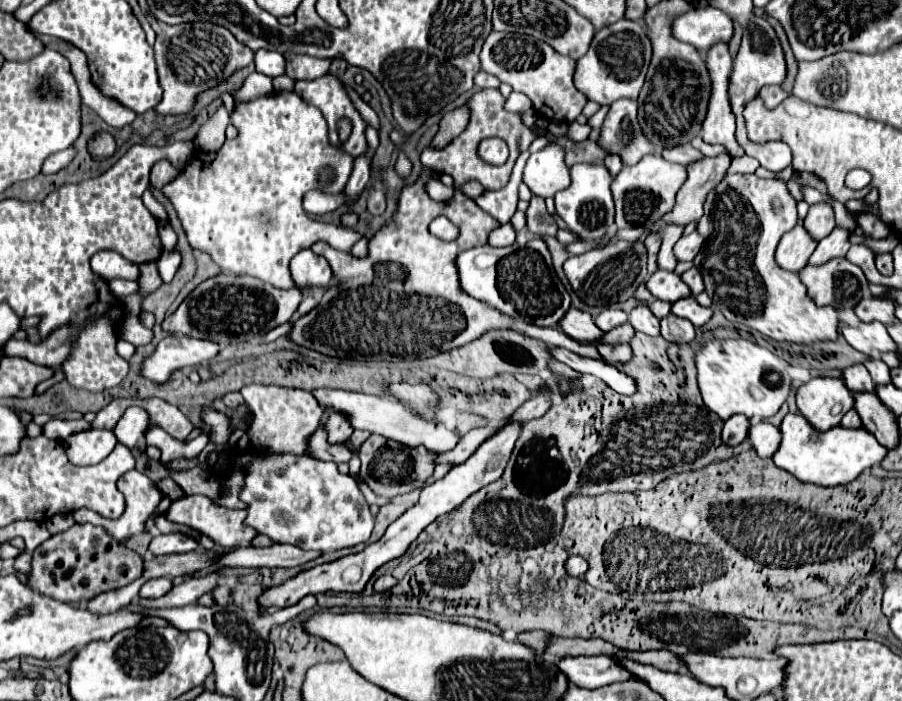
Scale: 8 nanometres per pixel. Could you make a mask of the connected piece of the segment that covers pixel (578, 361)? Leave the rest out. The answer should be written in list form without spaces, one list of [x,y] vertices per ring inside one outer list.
[[[554,348],[552,356],[558,360],[558,362],[564,362],[568,364],[570,368],[582,372],[582,374],[592,374],[594,378],[606,382],[612,390],[620,392],[620,394],[636,394],[638,386],[636,386],[636,380],[628,374],[622,372],[622,368],[616,368],[616,366],[610,366],[610,364],[602,364],[600,360],[592,360],[592,358],[584,358],[584,356],[578,356],[570,350],[562,350],[562,348]]]

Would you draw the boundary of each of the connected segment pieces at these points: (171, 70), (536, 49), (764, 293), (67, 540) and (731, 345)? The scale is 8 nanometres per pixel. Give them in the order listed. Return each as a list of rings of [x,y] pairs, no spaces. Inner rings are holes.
[[[152,18],[150,24],[156,32],[154,58],[158,66],[158,80],[164,90],[162,100],[154,106],[158,114],[190,112],[196,104],[198,94],[218,86],[222,80],[228,80],[234,72],[246,68],[254,58],[254,52],[250,48],[244,48],[244,44],[238,44],[228,30],[208,22],[168,26]],[[200,80],[202,80],[202,88],[200,88]]]
[[[492,32],[484,42],[480,60],[484,72],[494,74],[504,84],[510,84],[516,92],[526,94],[532,100],[534,110],[540,118],[570,124],[582,114],[582,108],[588,102],[588,98],[574,86],[576,60],[558,54],[546,42],[532,36]]]
[[[726,174],[724,180],[708,194],[704,202],[704,216],[698,220],[698,234],[704,238],[704,246],[694,258],[694,266],[700,268],[706,292],[712,304],[730,320],[754,328],[774,340],[786,340],[796,344],[812,344],[838,338],[838,310],[834,306],[816,306],[808,296],[800,278],[774,262],[774,250],[784,232],[788,232],[798,220],[796,200],[788,192],[782,180],[762,180],[756,174]]]
[[[74,524],[66,532],[50,536],[34,550],[26,586],[54,600],[74,604],[82,598],[90,600],[100,592],[122,588],[140,578],[142,572],[144,558],[118,542],[110,532],[92,524]]]
[[[744,338],[738,340],[712,340],[708,342],[698,354],[696,354],[696,366],[698,366],[698,386],[704,398],[704,404],[712,412],[716,412],[720,418],[728,420],[734,414],[744,414],[748,418],[768,418],[774,416],[780,406],[786,402],[790,394],[790,376],[786,372],[788,362],[772,354],[770,350],[752,344]]]

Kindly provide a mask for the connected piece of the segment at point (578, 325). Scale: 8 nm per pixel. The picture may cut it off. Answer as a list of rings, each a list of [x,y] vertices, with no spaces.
[[[570,308],[564,320],[560,320],[560,326],[564,334],[574,336],[574,340],[580,340],[580,342],[594,342],[604,336],[604,332],[594,324],[592,316],[578,308]]]

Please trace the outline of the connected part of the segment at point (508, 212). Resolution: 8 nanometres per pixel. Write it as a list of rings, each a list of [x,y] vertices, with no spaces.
[[[536,138],[536,140],[530,144],[530,148],[518,156],[508,186],[500,188],[500,190],[494,190],[494,192],[486,190],[486,192],[476,200],[478,206],[480,206],[484,212],[488,212],[490,216],[494,216],[500,224],[508,224],[510,218],[514,216],[516,204],[518,204],[518,189],[523,182],[522,170],[524,170],[526,160],[528,160],[528,156],[530,156],[532,152],[540,150],[544,144],[548,144],[546,138]]]

